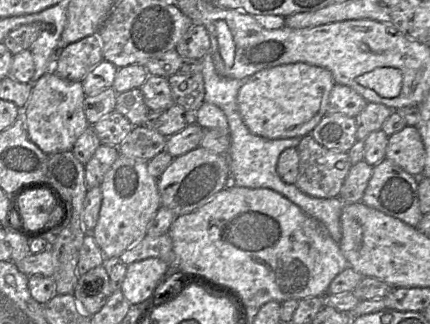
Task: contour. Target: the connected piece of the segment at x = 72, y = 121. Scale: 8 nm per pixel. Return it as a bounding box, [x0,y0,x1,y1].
[22,71,90,154]

